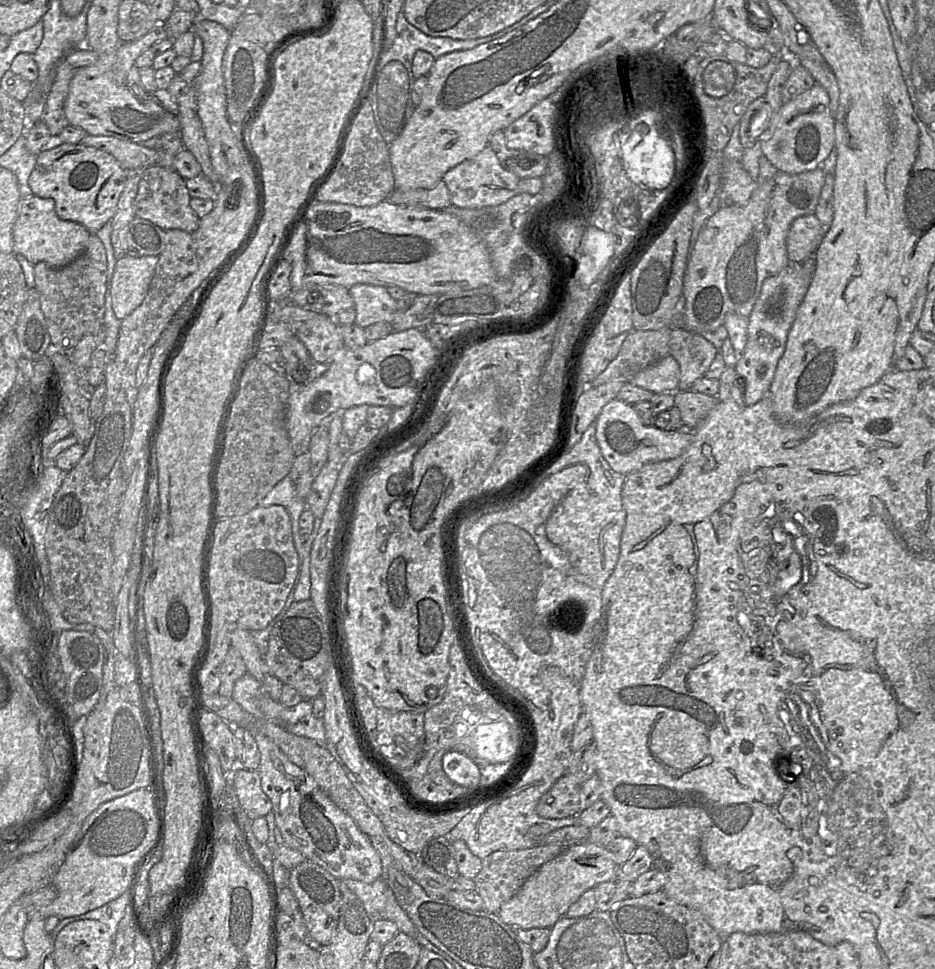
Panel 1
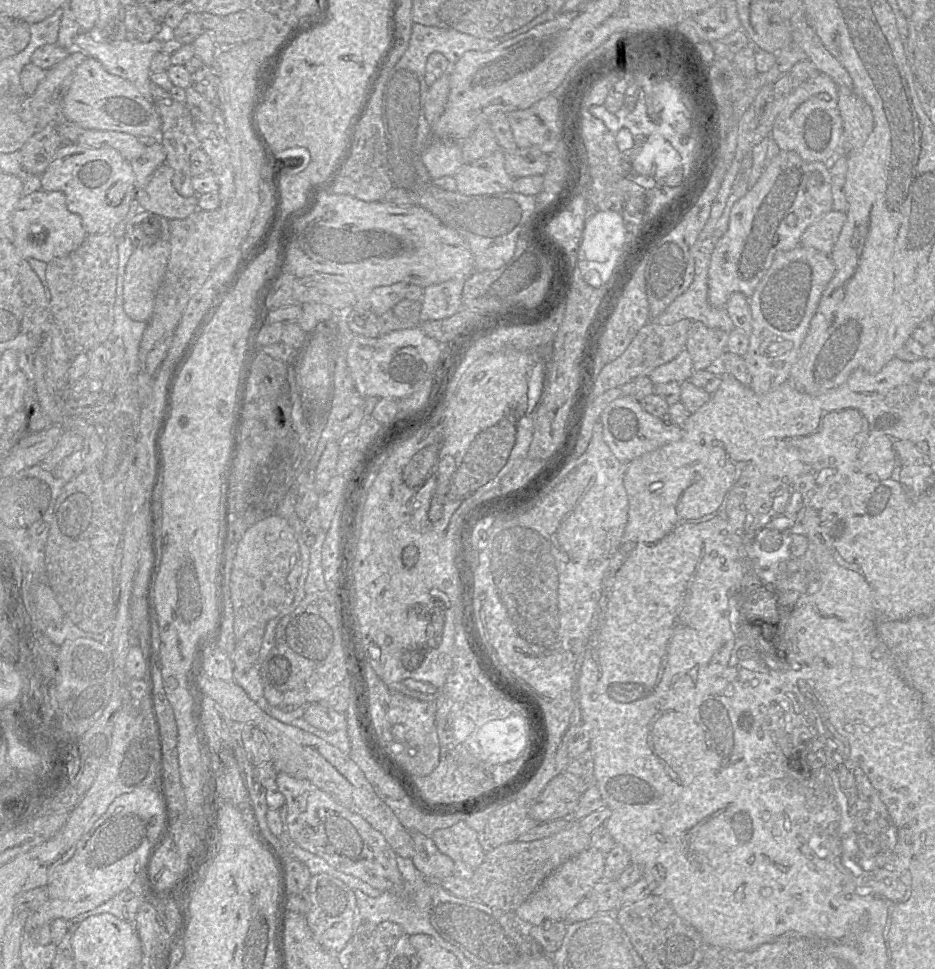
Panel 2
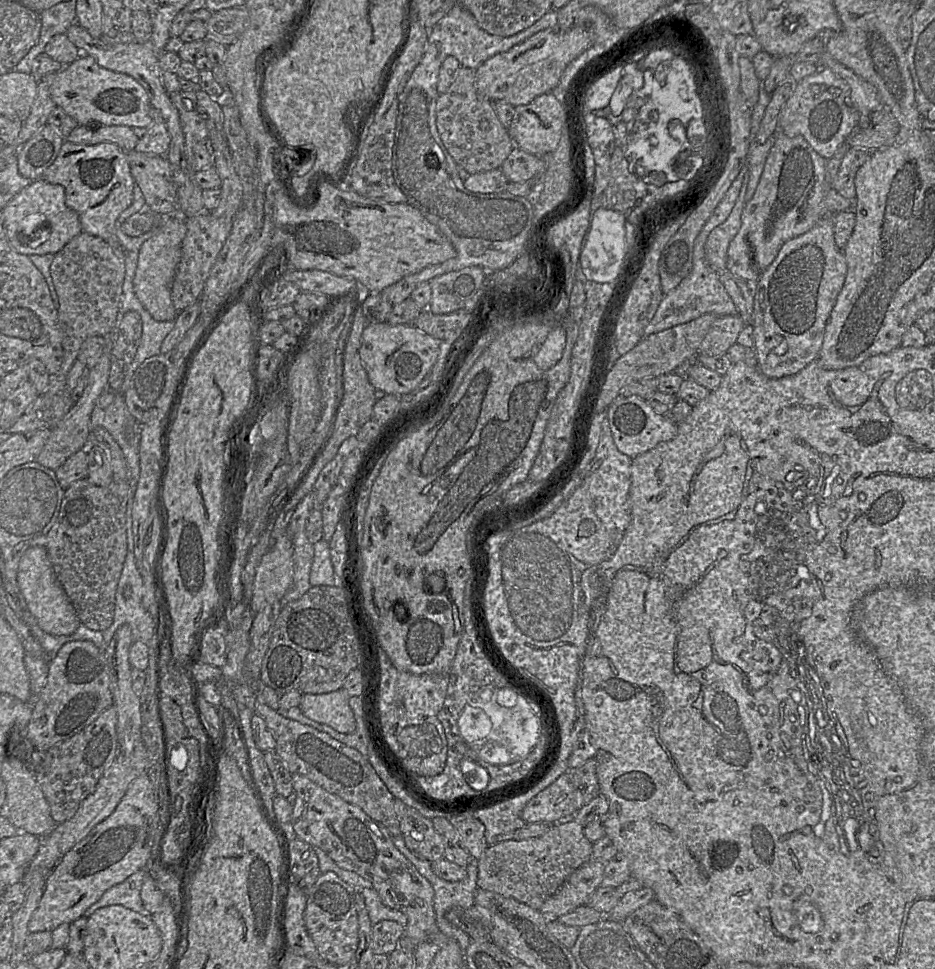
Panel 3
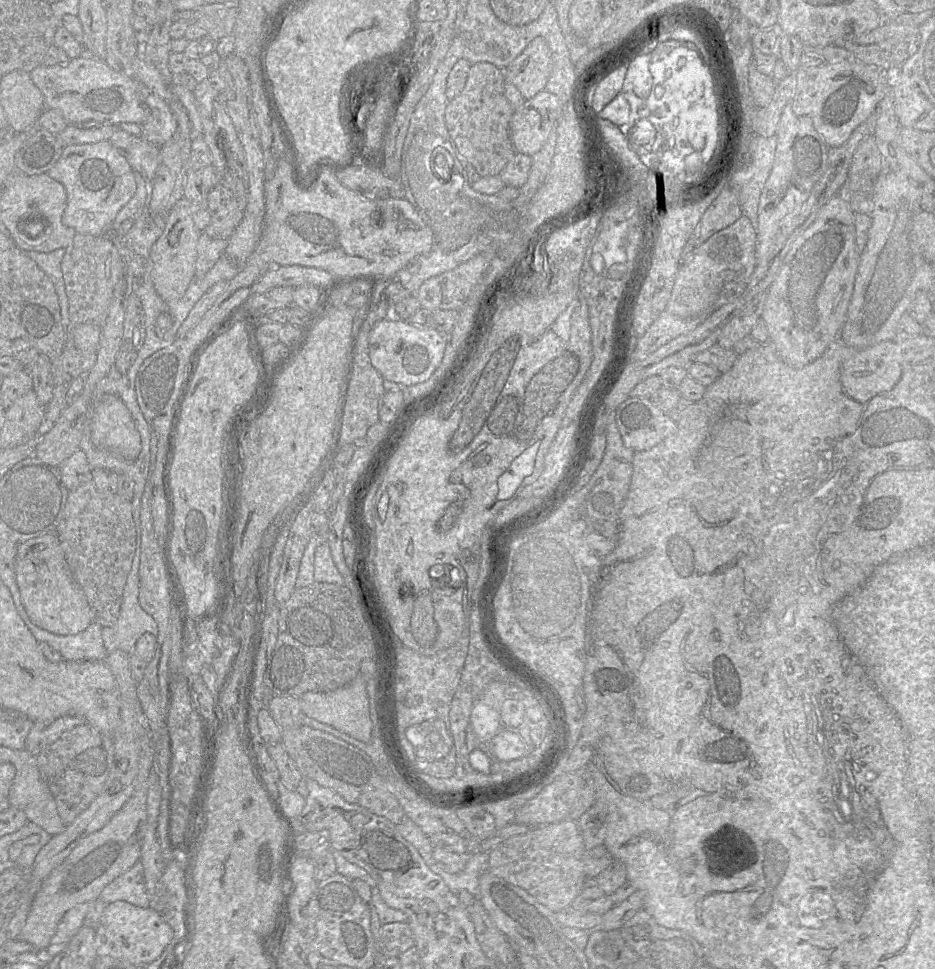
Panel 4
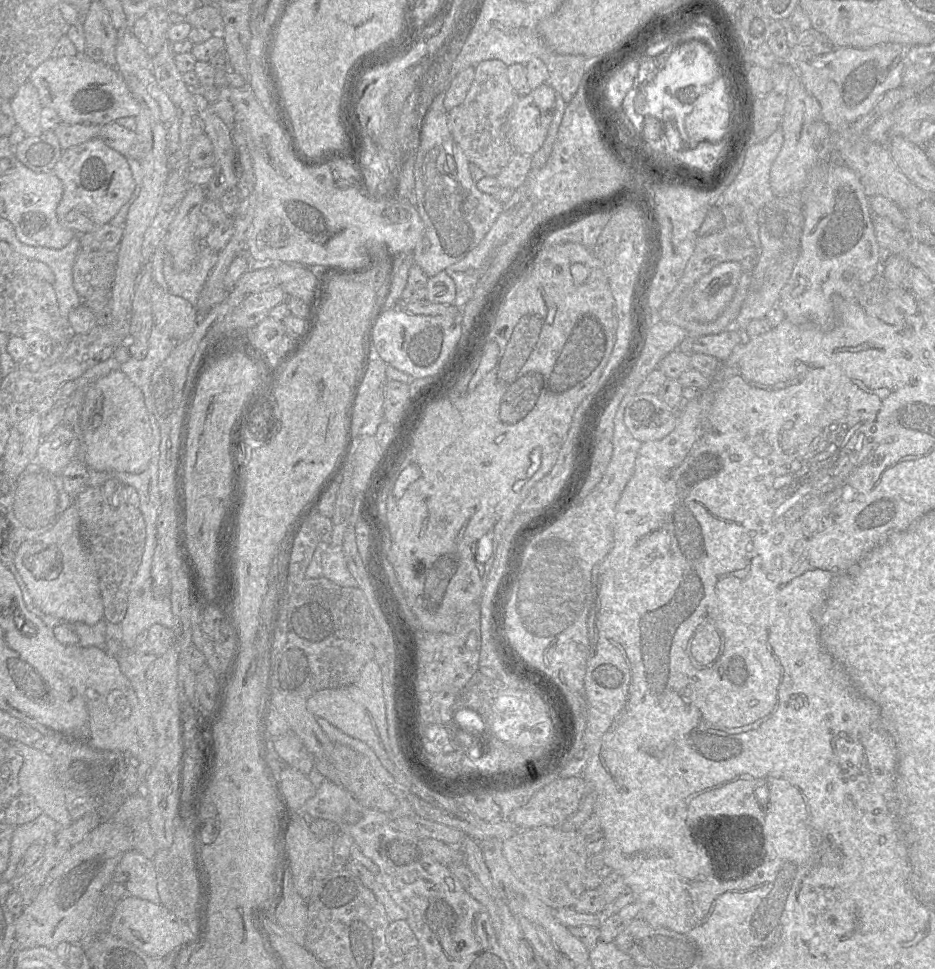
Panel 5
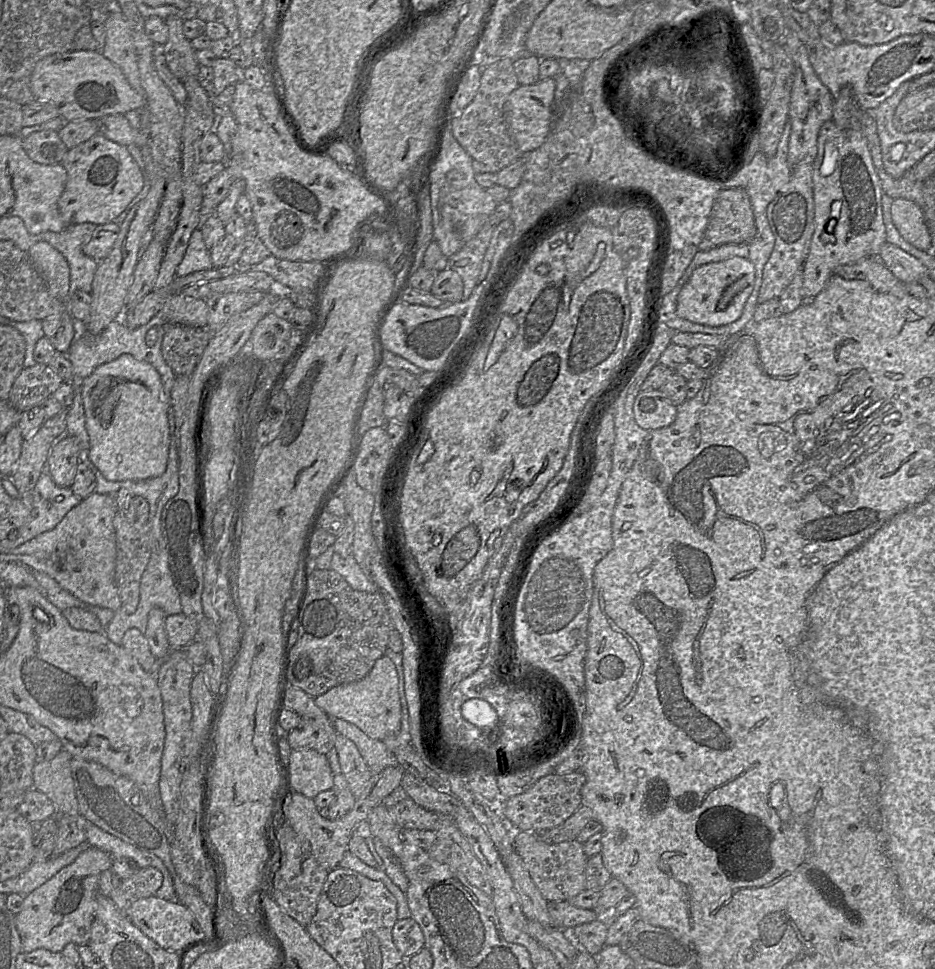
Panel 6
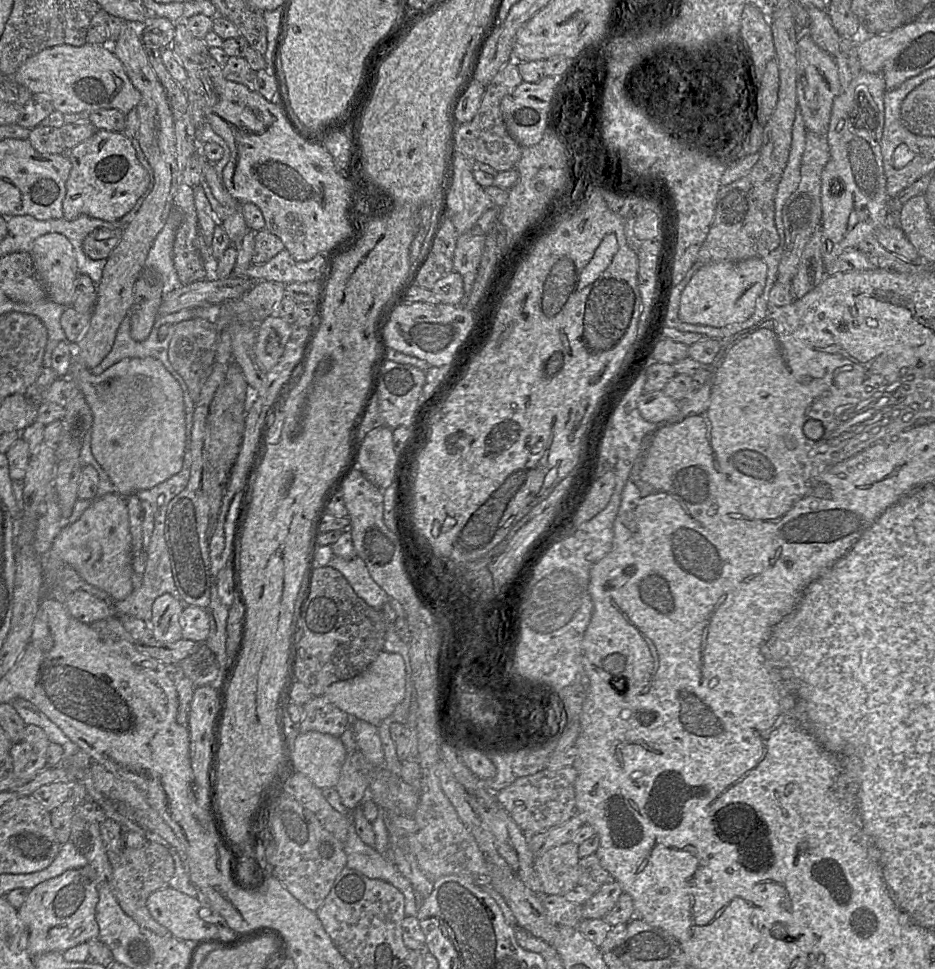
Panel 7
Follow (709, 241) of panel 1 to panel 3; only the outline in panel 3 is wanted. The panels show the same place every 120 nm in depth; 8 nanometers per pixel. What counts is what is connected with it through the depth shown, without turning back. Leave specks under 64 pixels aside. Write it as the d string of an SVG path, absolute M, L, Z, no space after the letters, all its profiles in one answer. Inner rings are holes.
M778 122L778 131L775 132L774 143L767 156L755 194L745 204L740 230L729 245L727 270L748 283L756 283L787 241L807 233L825 217L842 211L854 212L854 200L844 198L827 182L826 161L803 136L786 136L780 130Z

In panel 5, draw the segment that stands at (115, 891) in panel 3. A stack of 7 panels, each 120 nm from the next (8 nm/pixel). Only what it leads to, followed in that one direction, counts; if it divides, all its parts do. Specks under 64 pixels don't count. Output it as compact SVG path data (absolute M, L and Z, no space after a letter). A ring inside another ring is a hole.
M135 850L124 854L115 869L112 881L123 884L127 895L160 904L153 860Z

